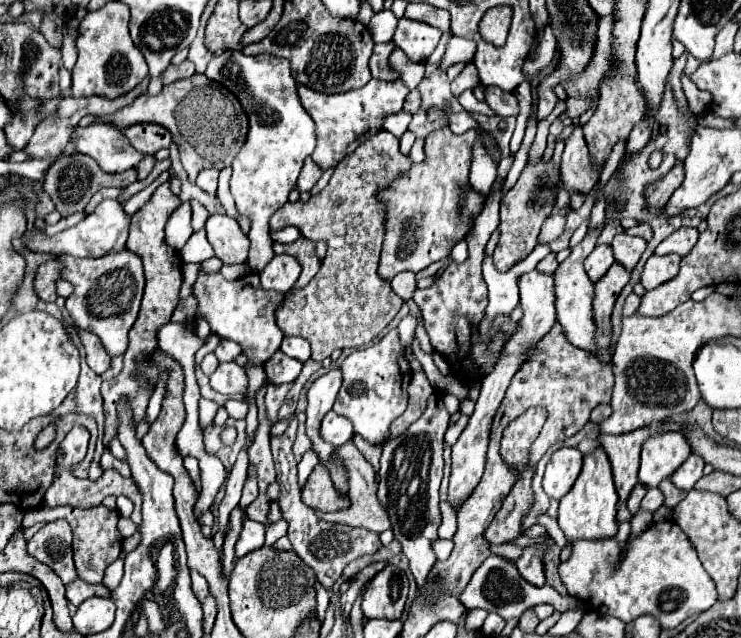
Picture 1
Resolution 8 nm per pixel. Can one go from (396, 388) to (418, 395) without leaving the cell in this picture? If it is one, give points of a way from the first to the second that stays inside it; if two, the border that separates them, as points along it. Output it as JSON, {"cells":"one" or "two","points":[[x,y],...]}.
{"cells":"two","points":[[390,438],[390,426],[395,419],[398,419],[406,411],[408,388],[412,379],[412,372]]}

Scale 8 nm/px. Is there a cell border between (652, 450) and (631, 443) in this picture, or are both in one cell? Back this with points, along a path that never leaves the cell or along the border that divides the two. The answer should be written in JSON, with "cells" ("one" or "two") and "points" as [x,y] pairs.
{"cells":"two","points":[[639,484],[638,472],[640,469],[640,454],[644,442],[651,436],[653,430]]}

